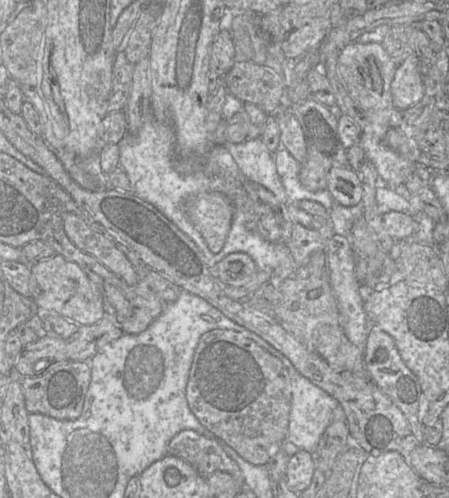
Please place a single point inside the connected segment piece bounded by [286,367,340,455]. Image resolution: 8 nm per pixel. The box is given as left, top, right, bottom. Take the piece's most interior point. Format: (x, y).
(312, 410)

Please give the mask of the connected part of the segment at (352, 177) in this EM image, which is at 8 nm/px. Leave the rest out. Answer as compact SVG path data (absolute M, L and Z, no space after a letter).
M332 167L327 175L327 188L335 203L345 207L362 200L363 189L359 176L349 167Z

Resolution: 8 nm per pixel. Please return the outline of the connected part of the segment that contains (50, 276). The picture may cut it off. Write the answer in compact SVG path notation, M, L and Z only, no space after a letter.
M56 254L34 262L30 269L36 280L36 292L32 299L41 312L58 314L80 326L97 323L105 317L101 290L76 263Z

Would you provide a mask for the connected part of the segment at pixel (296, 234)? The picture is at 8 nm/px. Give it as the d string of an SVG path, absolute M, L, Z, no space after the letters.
M294 222L286 246L297 268L304 265L312 253L324 250L325 240L318 230Z

